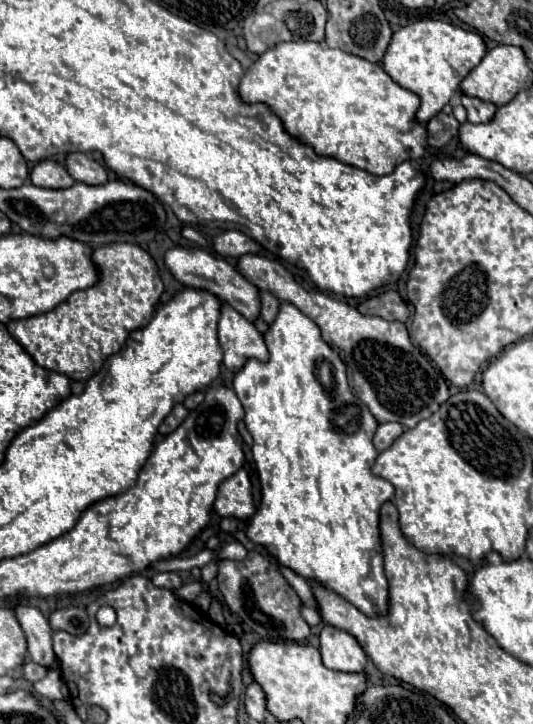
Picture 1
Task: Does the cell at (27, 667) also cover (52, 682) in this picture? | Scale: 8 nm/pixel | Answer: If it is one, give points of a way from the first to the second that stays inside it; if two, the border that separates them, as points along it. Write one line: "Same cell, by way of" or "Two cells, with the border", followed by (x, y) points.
Two cells, with the border (31, 685), (33, 683), (38, 682), (38, 680), (42, 680), (42, 678), (44, 678), (44, 676), (46, 676), (46, 674), (49, 672), (49, 669)

